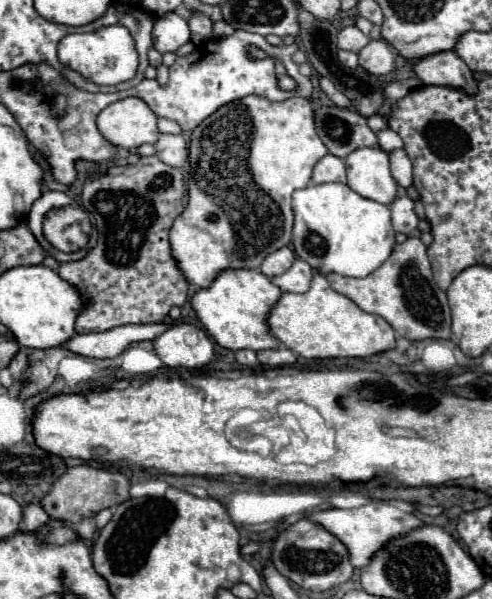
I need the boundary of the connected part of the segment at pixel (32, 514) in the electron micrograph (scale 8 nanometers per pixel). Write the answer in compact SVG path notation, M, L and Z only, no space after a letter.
M28 504L24 508L24 522L26 522L26 530L28 532L36 532L42 524L46 524L50 518L46 516L46 512L38 506L38 504Z

